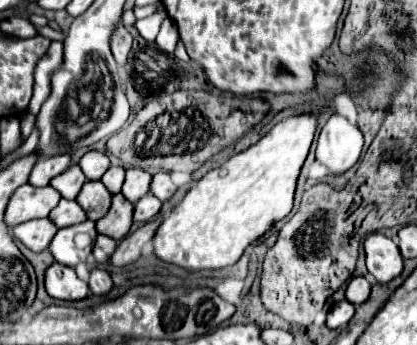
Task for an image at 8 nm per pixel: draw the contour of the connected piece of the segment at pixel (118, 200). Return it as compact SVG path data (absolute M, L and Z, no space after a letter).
M113 194L113 204L109 212L95 222L95 228L99 234L105 234L119 242L129 232L131 222L133 222L133 204L125 200L123 194Z

